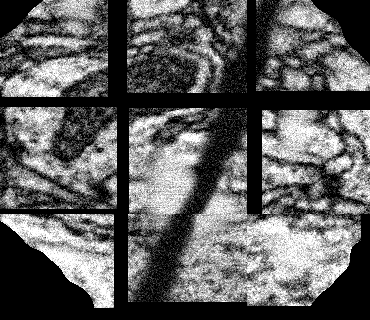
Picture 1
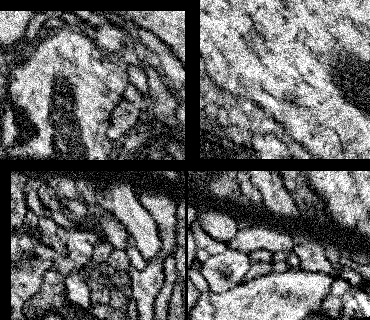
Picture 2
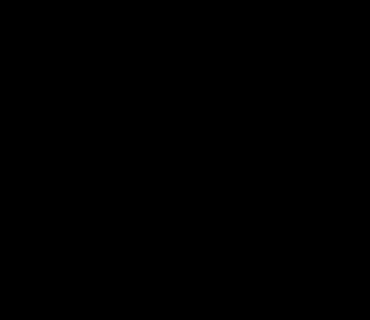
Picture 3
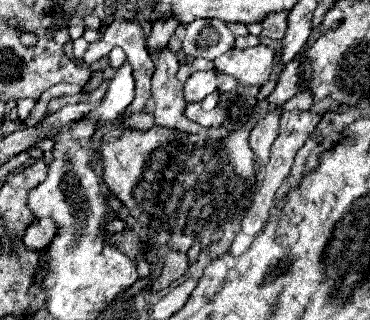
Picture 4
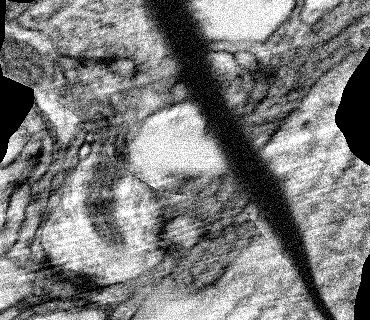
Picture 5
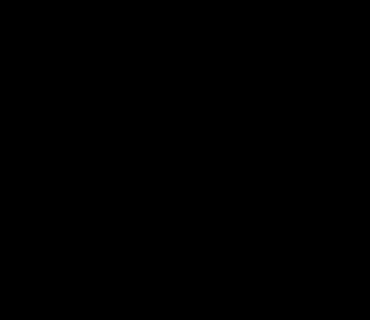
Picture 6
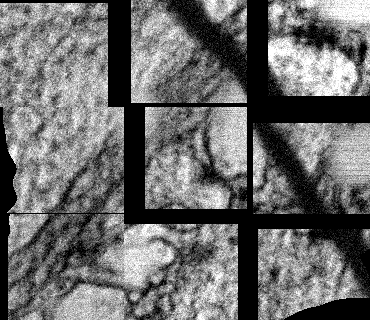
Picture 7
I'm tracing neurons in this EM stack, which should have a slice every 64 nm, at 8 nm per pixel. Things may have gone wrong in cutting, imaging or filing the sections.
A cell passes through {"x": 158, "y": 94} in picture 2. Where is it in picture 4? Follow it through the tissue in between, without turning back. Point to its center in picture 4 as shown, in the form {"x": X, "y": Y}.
{"x": 177, "y": 265}

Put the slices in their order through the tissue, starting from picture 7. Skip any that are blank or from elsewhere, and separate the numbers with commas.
7, 5, 1, 2, 4

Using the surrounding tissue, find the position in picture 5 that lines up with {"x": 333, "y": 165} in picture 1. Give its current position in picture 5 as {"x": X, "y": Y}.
{"x": 242, "y": 67}

